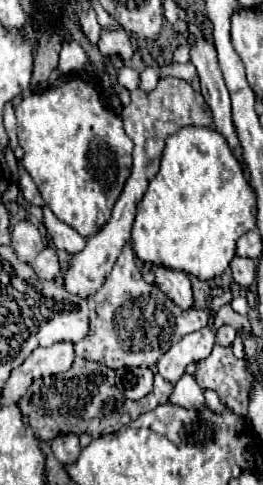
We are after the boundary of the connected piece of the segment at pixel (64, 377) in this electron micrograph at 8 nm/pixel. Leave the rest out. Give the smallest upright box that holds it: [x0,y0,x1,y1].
[19,358,173,444]

